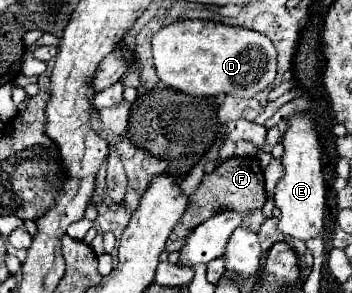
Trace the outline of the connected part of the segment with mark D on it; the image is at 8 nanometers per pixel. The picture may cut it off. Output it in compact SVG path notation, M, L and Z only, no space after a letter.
M202 19L162 27L152 39L152 59L160 81L188 95L252 97L272 85L276 77L276 47L266 35Z

